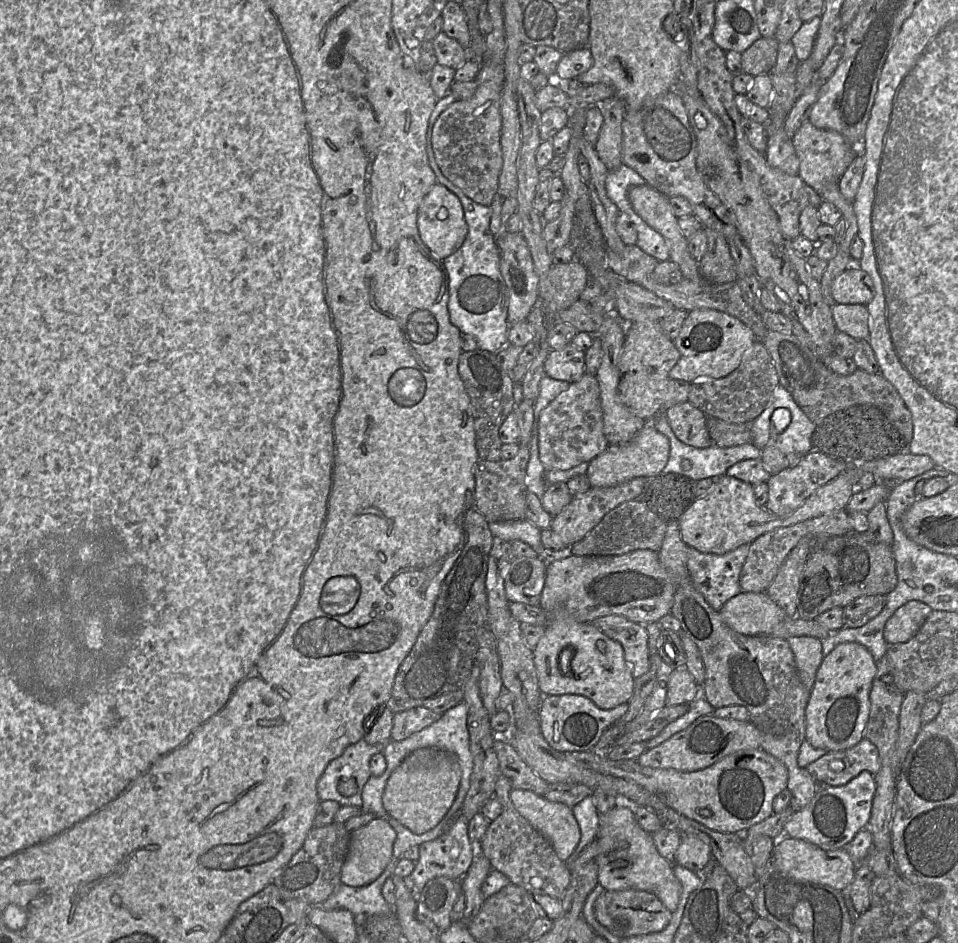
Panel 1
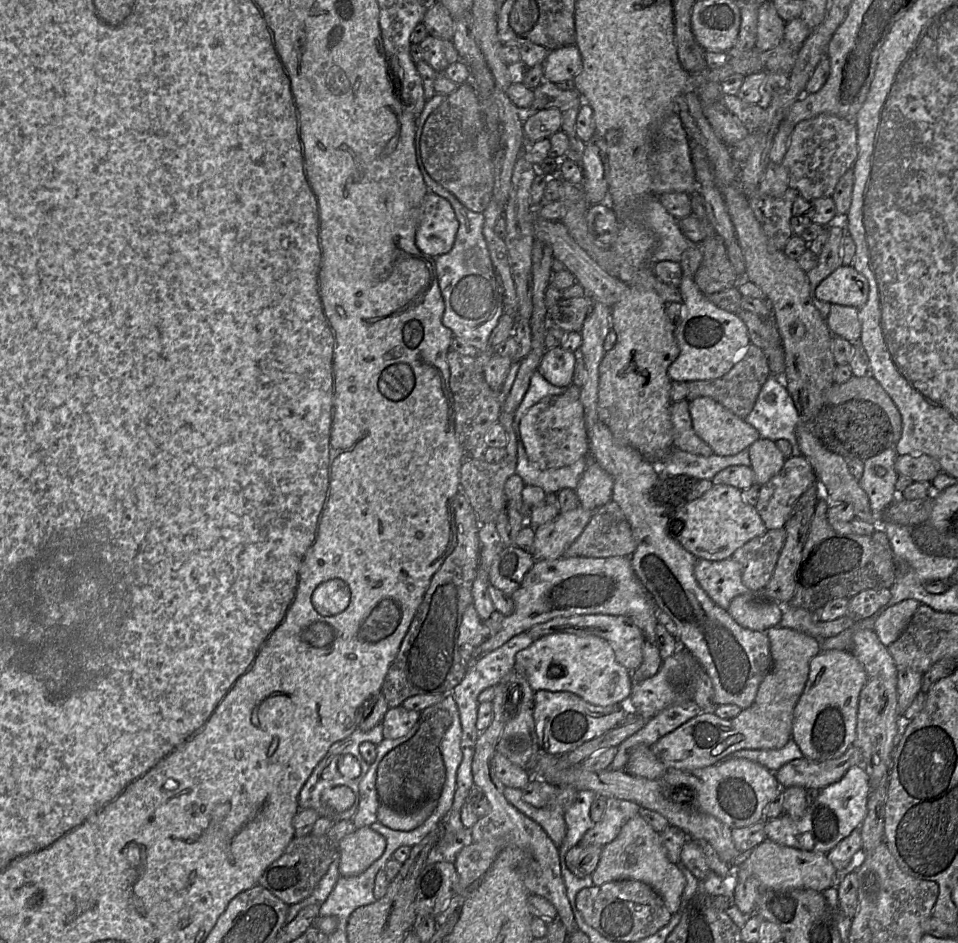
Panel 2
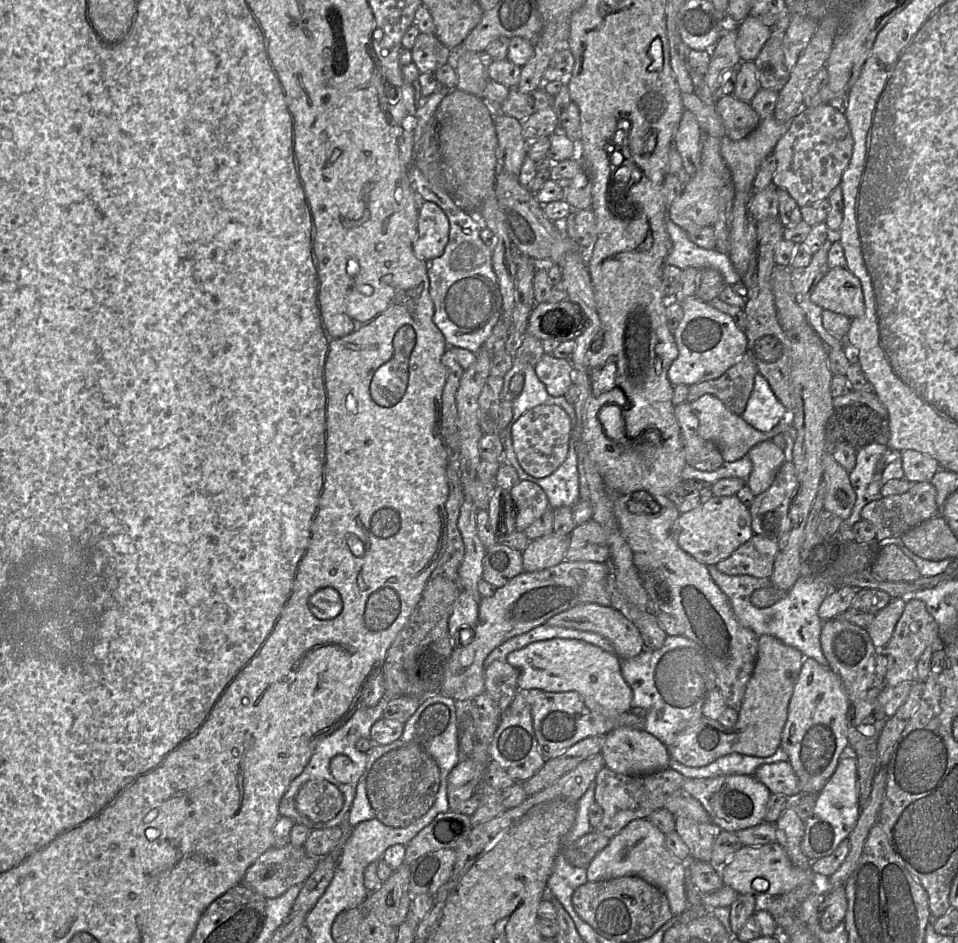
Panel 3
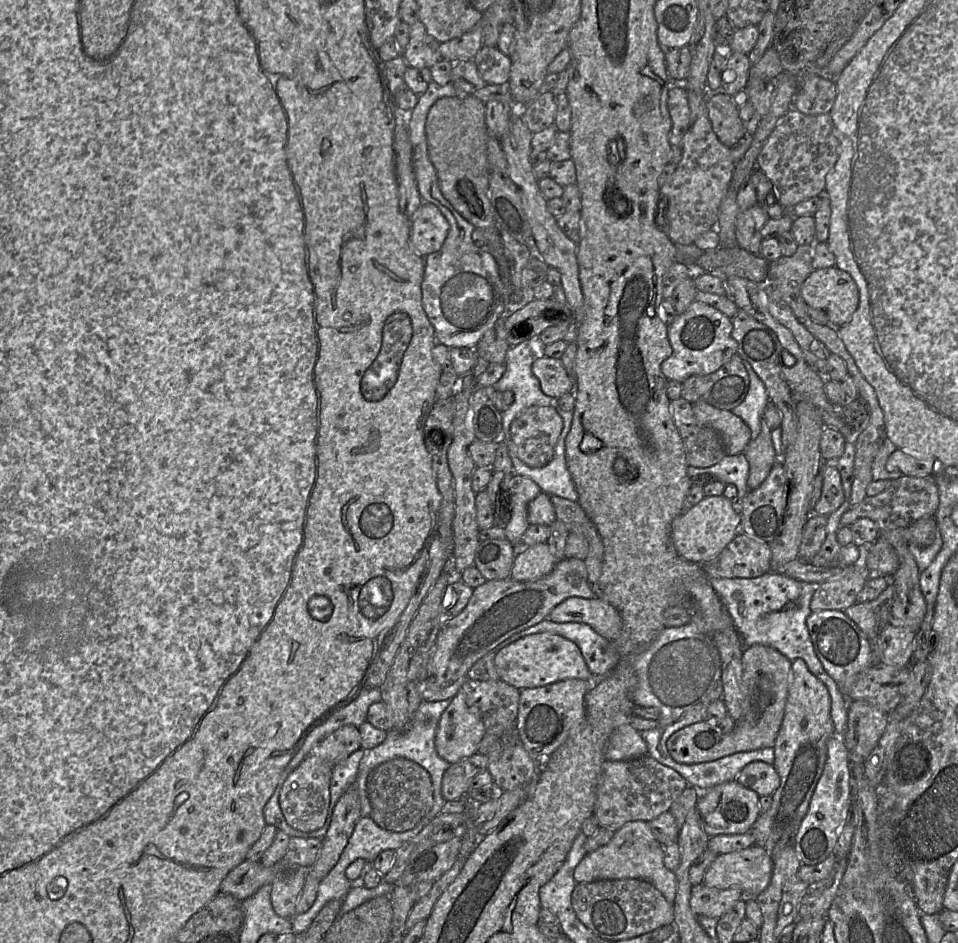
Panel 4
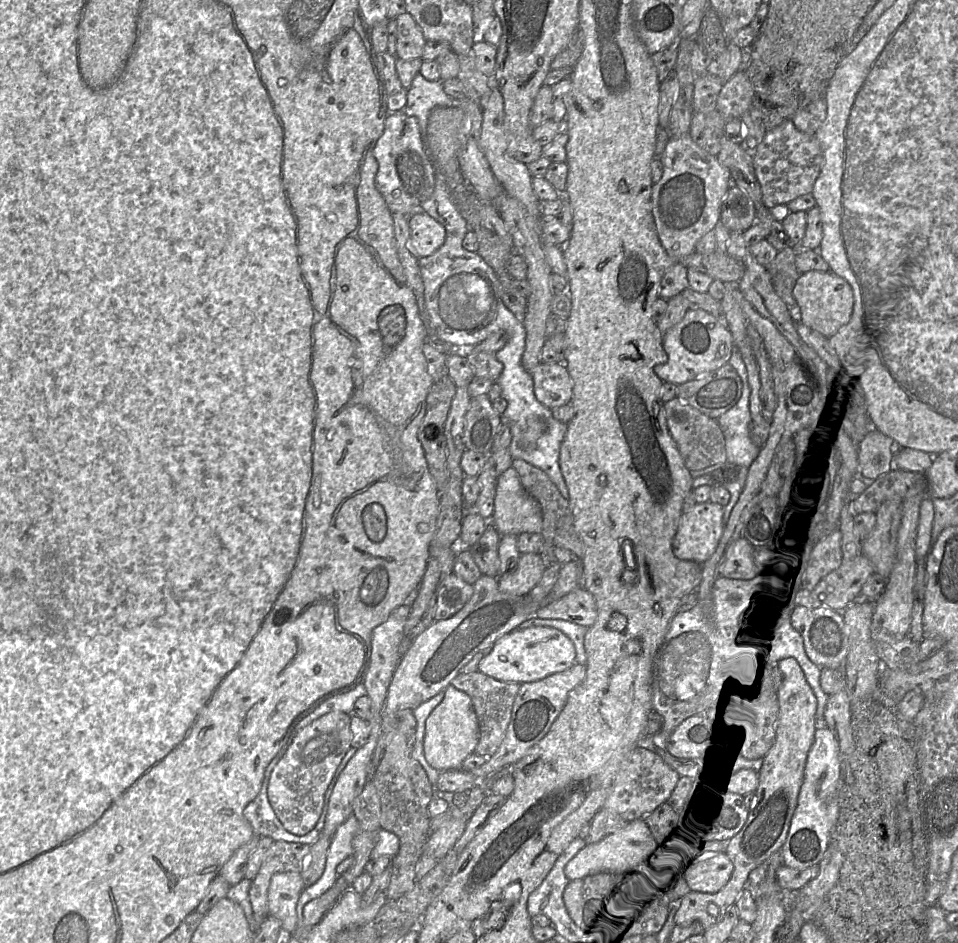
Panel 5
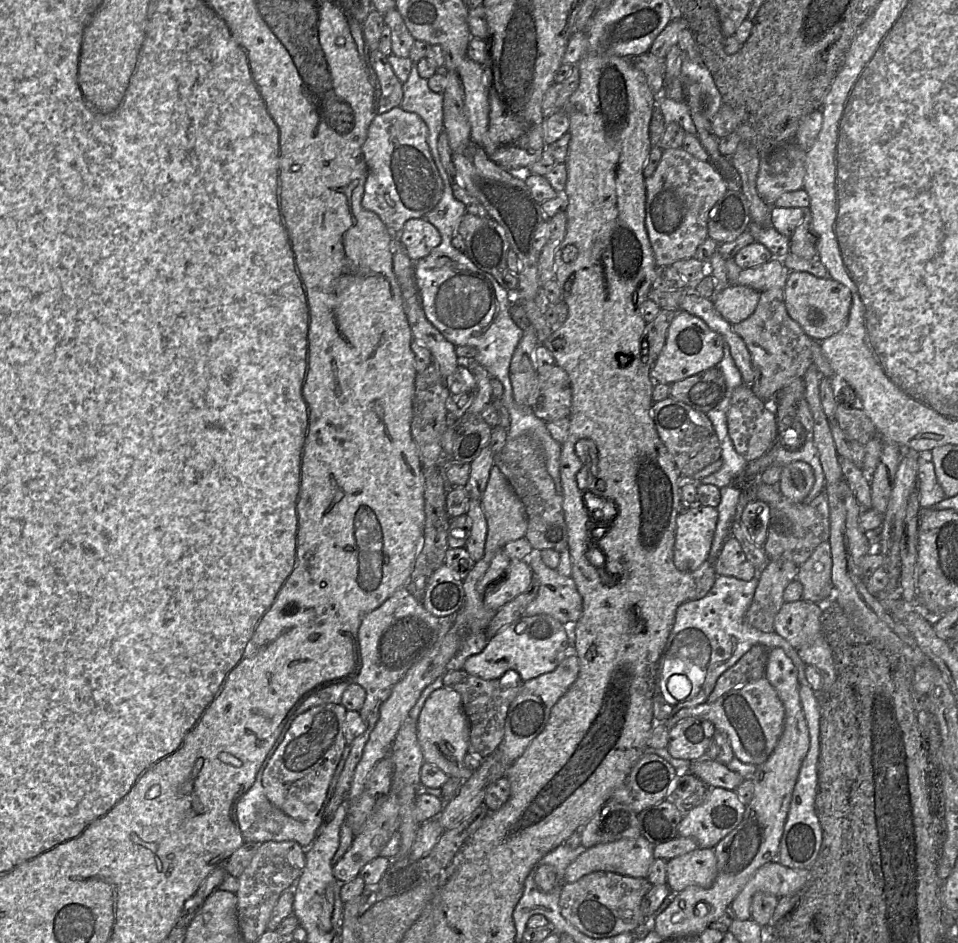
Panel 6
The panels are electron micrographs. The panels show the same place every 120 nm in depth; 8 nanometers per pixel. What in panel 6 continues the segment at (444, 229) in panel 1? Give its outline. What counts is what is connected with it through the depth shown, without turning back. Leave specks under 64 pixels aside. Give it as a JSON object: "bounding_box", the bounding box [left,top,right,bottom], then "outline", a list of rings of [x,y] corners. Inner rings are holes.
{"bounding_box":[396,217,441,261],"outline":[[[424,217],[412,218],[405,222],[402,230],[396,236],[396,242],[413,261],[427,256],[441,242],[439,231]]]}

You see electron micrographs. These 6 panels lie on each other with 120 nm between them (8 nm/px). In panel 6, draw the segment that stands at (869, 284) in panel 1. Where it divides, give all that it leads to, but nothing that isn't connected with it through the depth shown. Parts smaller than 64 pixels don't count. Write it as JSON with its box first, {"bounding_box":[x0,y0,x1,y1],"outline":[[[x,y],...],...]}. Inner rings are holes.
{"bounding_box":[783,272,852,341],"outline":[[[790,272],[783,288],[788,315],[812,340],[822,341],[840,332],[847,324],[852,306],[852,294],[843,284],[830,277],[818,278],[808,272]]]}

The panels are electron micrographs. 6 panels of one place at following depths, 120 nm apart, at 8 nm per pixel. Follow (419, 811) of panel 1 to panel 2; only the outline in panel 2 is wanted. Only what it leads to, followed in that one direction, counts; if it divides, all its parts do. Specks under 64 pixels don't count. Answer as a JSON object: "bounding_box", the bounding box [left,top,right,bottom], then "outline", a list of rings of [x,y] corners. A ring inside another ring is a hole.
{"bounding_box":[377,799,437,831],"outline":[[[427,799],[408,811],[380,803],[377,820],[394,830],[410,831],[423,824],[436,807],[437,799]]]}

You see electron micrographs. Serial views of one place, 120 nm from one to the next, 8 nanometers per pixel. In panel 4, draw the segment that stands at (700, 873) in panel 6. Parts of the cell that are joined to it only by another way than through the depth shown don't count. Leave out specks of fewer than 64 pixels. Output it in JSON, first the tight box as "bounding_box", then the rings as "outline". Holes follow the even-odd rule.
{"bounding_box":[702,845,774,898],"outline":[[[753,845],[718,854],[702,883],[711,888],[738,888],[745,897],[756,898],[769,885],[774,861],[767,847]]]}

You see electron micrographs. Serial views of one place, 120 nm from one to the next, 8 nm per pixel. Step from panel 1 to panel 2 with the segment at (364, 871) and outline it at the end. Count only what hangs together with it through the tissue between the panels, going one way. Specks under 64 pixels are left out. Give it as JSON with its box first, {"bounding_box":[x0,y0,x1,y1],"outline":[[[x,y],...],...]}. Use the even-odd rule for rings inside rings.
{"bounding_box":[338,826,386,876],"outline":[[[369,826],[355,829],[338,843],[340,876],[357,876],[381,857],[386,839]]]}

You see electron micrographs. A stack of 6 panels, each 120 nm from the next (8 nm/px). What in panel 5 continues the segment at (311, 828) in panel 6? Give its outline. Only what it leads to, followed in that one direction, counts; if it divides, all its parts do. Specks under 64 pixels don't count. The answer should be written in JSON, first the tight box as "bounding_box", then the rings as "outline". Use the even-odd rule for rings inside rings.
{"bounding_box":[244,746,357,845],"outline":[[[352,746],[349,749],[349,751],[346,753],[345,757],[341,761],[340,765],[338,766],[338,768],[335,771],[335,774],[333,776],[333,779],[335,780],[334,785],[331,785],[331,787],[328,789],[328,792],[325,793],[322,813],[321,813],[321,816],[318,820],[316,827],[313,830],[311,830],[308,834],[305,834],[305,835],[302,835],[302,836],[292,834],[292,833],[288,832],[283,827],[282,823],[279,821],[275,812],[273,811],[273,808],[271,807],[271,804],[270,804],[268,796],[267,796],[267,785],[268,785],[268,780],[269,780],[269,777],[270,777],[271,770],[274,768],[276,763],[281,759],[282,754],[279,754],[278,756],[276,756],[271,761],[271,763],[267,766],[267,768],[265,769],[264,780],[263,780],[263,783],[262,783],[262,788],[260,790],[260,793],[244,809],[244,816],[247,819],[247,821],[250,823],[250,825],[251,825],[253,831],[254,831],[254,836],[255,837],[270,837],[274,841],[285,841],[285,842],[289,842],[289,843],[300,843],[300,844],[308,844],[308,845],[314,844],[318,840],[319,836],[321,835],[321,833],[323,831],[324,824],[325,824],[325,821],[326,821],[327,811],[328,811],[329,799],[330,799],[330,796],[333,792],[334,786],[335,786],[341,772],[344,770],[346,764],[353,757],[353,755],[355,754],[356,751],[357,751],[357,749],[354,746]]]}

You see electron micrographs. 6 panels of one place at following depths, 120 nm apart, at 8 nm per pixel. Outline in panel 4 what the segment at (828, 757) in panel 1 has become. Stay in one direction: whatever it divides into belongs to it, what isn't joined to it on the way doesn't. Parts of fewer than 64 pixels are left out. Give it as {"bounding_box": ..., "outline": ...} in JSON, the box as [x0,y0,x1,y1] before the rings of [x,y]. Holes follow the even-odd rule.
{"bounding_box":[736,761,780,796],"outline":[[[753,761],[743,767],[736,781],[760,796],[771,796],[780,784],[775,767],[762,761]]]}

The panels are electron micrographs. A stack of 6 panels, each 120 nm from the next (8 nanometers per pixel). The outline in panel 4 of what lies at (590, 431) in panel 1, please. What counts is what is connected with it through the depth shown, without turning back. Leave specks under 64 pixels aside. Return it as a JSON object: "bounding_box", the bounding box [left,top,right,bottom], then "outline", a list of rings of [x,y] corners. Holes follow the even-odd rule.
{"bounding_box":[510,406,563,468],"outline":[[[530,406],[516,415],[510,424],[514,453],[531,468],[547,465],[563,427],[563,420],[551,406]]]}

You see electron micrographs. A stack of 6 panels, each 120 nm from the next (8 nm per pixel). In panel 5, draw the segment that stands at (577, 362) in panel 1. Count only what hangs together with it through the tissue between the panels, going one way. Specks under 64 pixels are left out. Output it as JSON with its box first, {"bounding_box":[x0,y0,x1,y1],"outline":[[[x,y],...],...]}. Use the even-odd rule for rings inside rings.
{"bounding_box":[531,362,572,408],"outline":[[[539,362],[531,372],[534,395],[546,408],[568,404],[572,399],[572,380],[563,362]]]}

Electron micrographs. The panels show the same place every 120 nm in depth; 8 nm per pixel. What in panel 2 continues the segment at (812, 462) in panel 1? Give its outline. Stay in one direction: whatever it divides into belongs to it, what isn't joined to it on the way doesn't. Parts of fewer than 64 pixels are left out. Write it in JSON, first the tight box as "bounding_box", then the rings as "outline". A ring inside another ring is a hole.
{"bounding_box":[755,456,816,530],"outline":[[[804,456],[786,459],[781,470],[759,489],[755,508],[767,530],[783,528],[794,504],[816,482],[815,471]]]}

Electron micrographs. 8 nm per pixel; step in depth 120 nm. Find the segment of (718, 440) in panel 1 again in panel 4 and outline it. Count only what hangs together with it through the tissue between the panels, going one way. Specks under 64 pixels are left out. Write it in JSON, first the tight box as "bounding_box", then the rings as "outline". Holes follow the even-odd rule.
{"bounding_box":[691,400,751,455],"outline":[[[702,400],[691,404],[696,420],[720,435],[726,455],[744,452],[751,441],[751,431],[740,417],[731,411],[717,409]]]}

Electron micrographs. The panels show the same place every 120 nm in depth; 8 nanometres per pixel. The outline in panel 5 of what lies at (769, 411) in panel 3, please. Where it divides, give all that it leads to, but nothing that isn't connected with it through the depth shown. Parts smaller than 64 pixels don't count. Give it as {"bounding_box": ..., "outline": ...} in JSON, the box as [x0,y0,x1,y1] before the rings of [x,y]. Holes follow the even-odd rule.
{"bounding_box":[715,347,760,468],"outline":[[[735,347],[728,363],[742,381],[742,392],[737,403],[715,420],[724,436],[726,464],[733,468],[749,467],[760,448],[753,444],[749,436],[749,426],[752,421],[749,408],[750,387],[746,366]]]}

